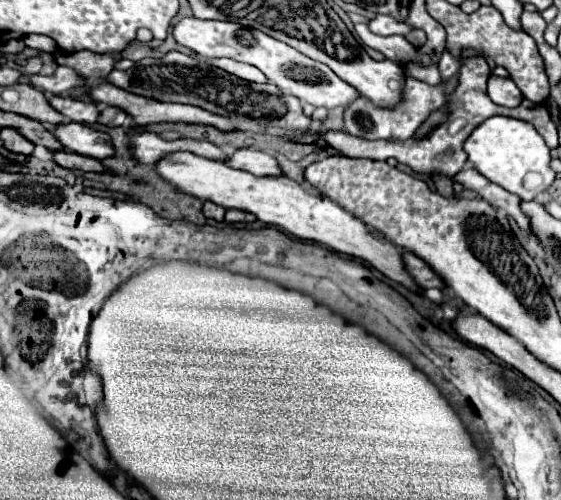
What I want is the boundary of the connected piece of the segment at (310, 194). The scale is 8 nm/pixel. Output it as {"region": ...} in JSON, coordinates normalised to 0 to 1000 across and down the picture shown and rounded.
{"region":[[[314,302],[292,310],[285,322],[275,326],[275,342],[328,390],[342,390],[357,402],[378,402],[399,418],[442,422],[474,450],[499,454],[528,470],[531,478],[563,482],[570,490],[588,494],[592,502],[645,518],[660,526],[667,538],[674,538],[677,546],[684,546],[688,554],[695,554],[699,562],[709,562],[734,582],[745,578],[734,554],[727,554],[727,546],[720,542],[720,530],[713,526],[713,498],[702,486],[677,478],[677,498],[674,498],[674,478],[656,462],[656,454],[642,438],[613,422],[592,398],[570,390],[570,382],[556,378],[549,366],[531,366],[510,350],[456,354],[449,346],[414,338],[396,322],[367,318],[339,302],[335,306]]]}

